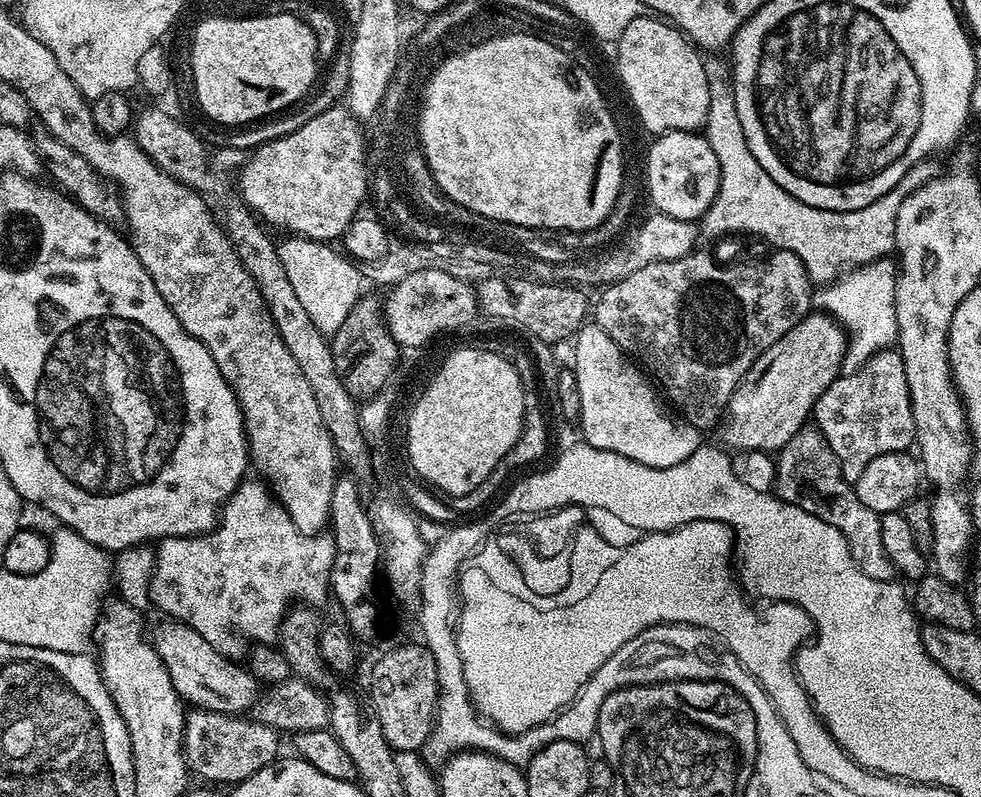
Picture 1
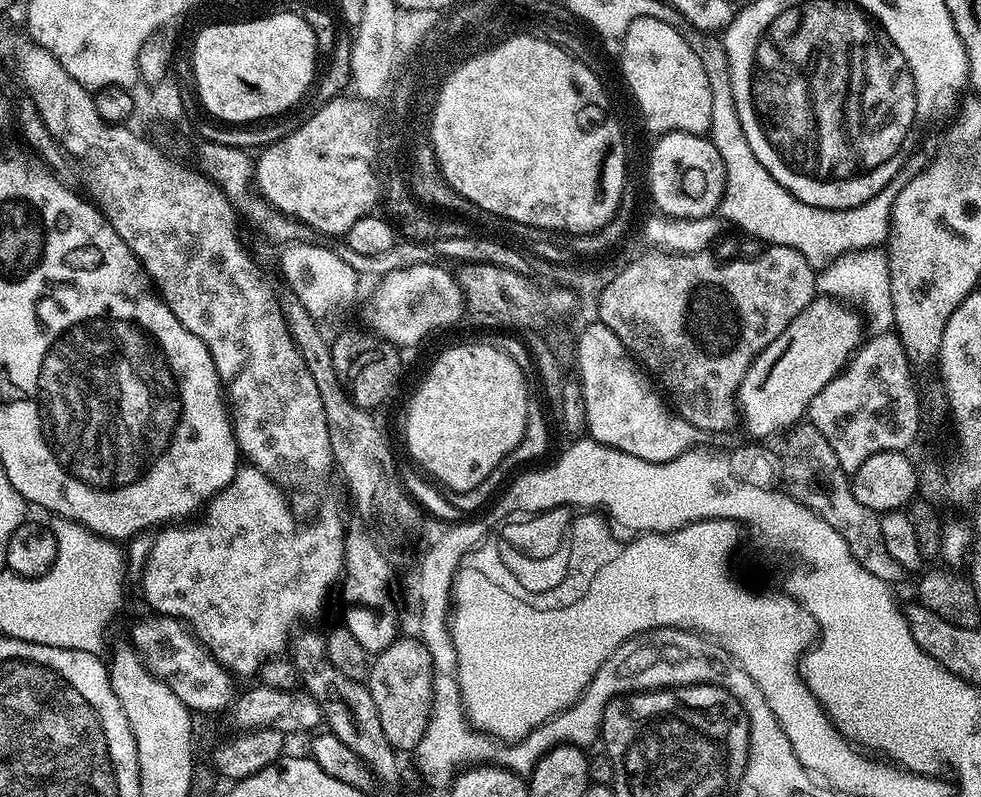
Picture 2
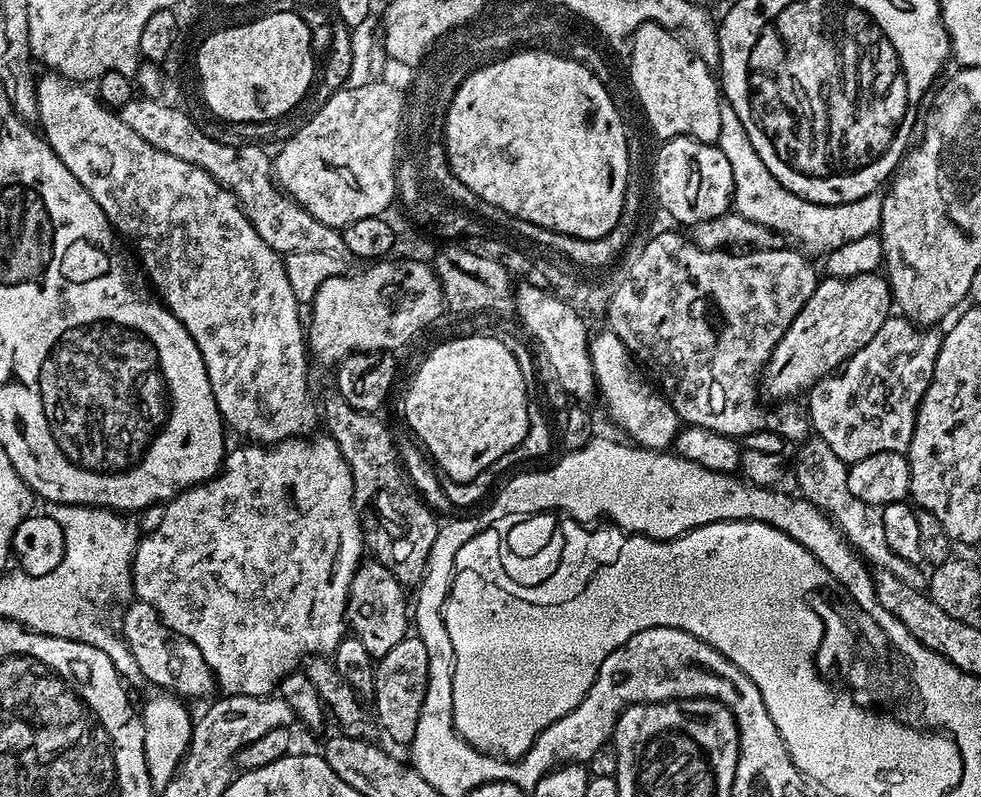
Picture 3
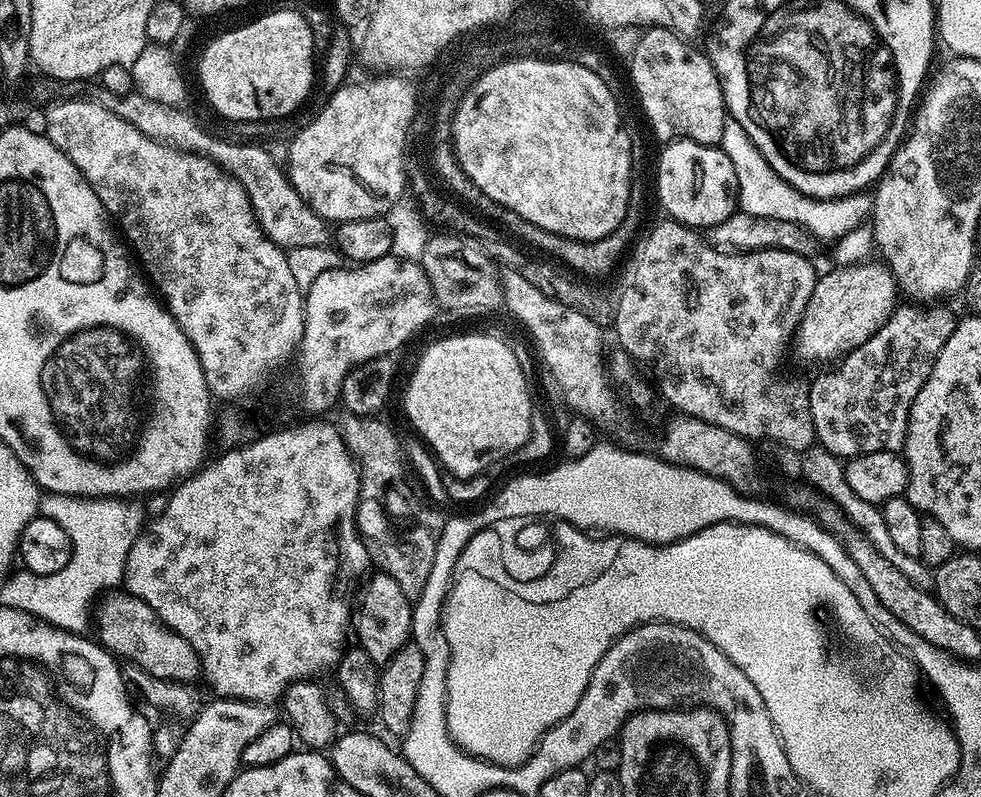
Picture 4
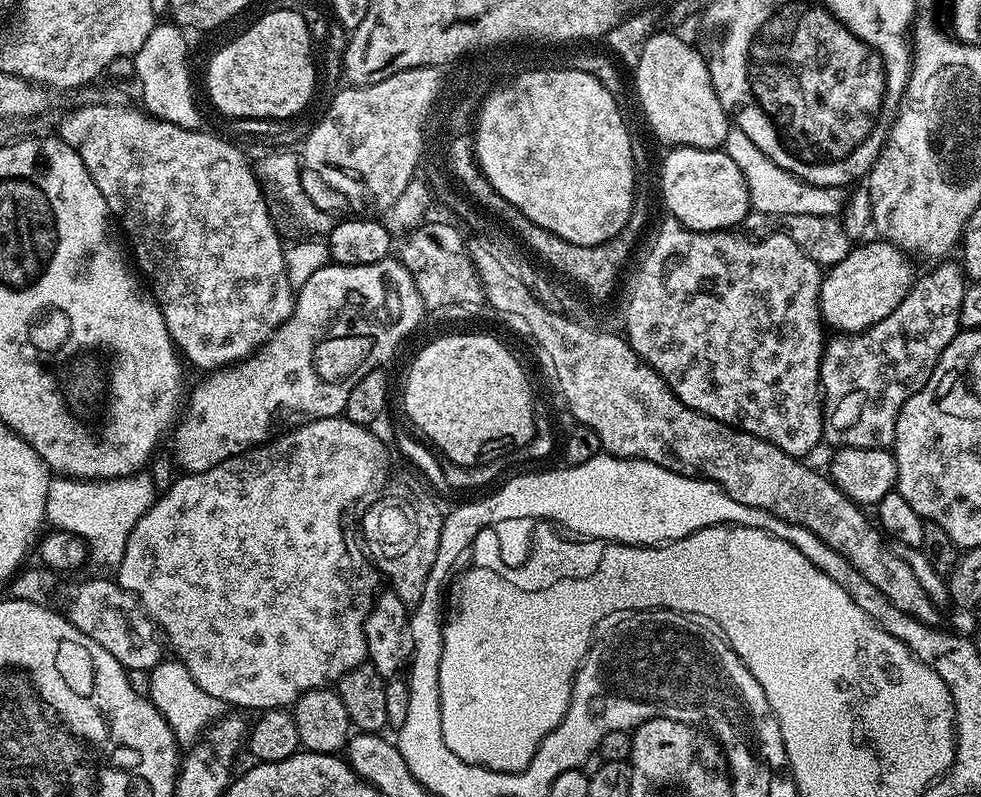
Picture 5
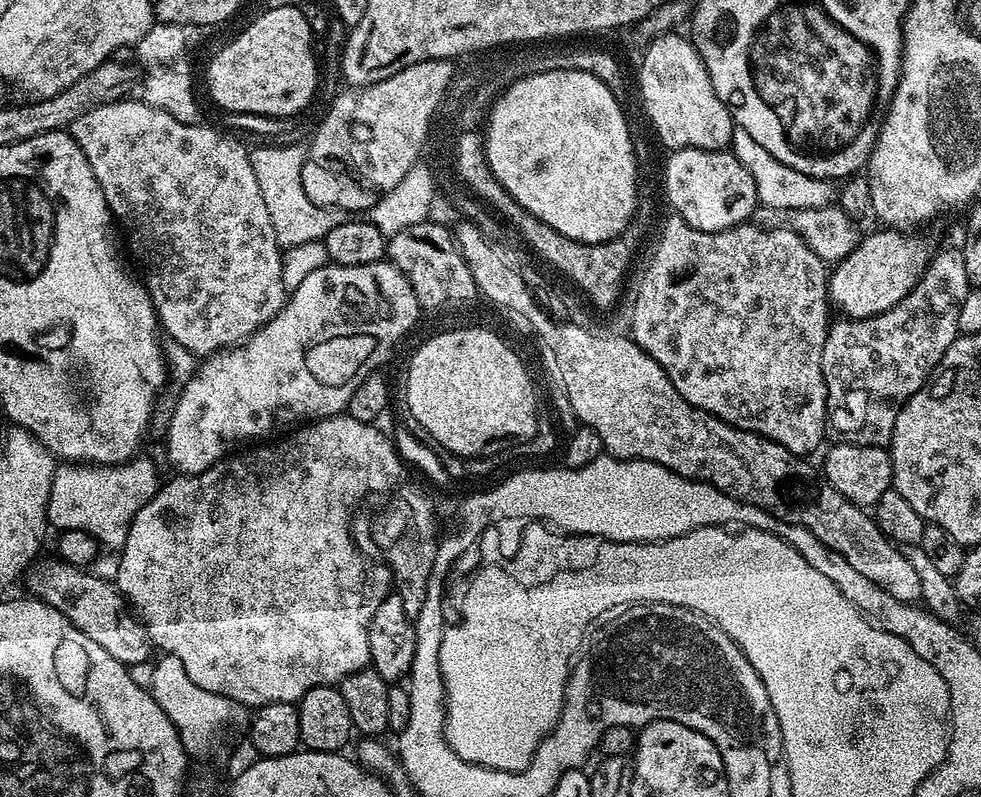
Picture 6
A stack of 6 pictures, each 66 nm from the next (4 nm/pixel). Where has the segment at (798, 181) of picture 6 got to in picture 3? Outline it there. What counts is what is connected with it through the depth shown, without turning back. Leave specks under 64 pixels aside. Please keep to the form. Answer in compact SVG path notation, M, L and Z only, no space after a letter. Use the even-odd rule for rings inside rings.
M724 102L721 103L720 109L722 130L718 134L716 144L722 154L726 154L726 162L730 162L730 174L734 174L732 202L736 212L753 222L772 228L785 237L793 236L798 243L805 244L800 246L809 253L833 252L838 246L854 242L854 238L873 235L879 229L882 214L882 199L879 195L863 196L849 204L815 204L803 200L798 194L786 190L786 186L782 186L778 178L774 178L774 174L766 170L762 158L758 158L758 150L754 150L742 121L739 120L738 114L734 114L731 106Z

